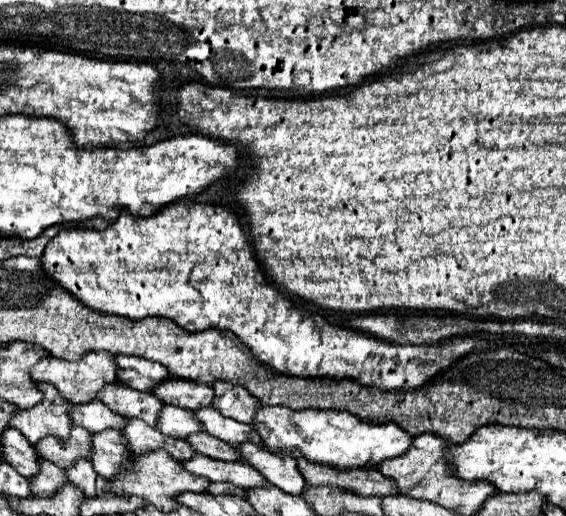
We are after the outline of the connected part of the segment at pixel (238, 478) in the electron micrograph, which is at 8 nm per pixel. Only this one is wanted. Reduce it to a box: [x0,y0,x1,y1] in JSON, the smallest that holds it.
[184,454,268,490]

